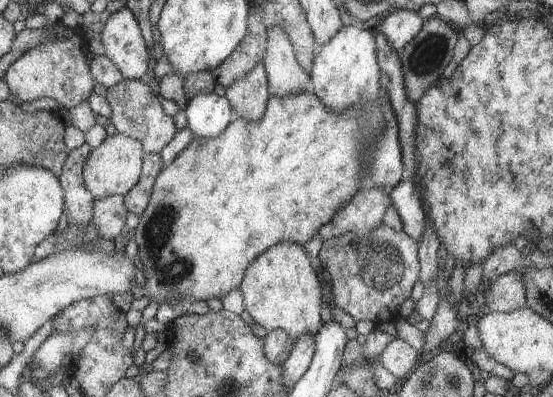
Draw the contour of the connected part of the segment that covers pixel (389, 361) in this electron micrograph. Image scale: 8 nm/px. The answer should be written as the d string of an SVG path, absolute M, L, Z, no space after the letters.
M395 337L394 341L391 341L383 353L378 356L377 362L383 364L391 375L403 379L415 369L418 354L409 343Z

